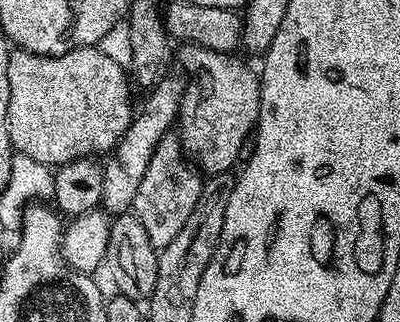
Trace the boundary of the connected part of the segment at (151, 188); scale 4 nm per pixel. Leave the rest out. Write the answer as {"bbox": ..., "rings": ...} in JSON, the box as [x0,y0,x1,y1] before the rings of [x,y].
{"bbox":[131,133,202,248],"rings":[[[173,133],[165,135],[151,156],[147,173],[139,184],[139,193],[135,193],[131,208],[143,229],[147,229],[147,237],[151,237],[153,247],[165,248],[182,232],[188,217],[195,210],[196,202],[199,201],[202,182],[202,172],[187,158],[180,138]]]}

